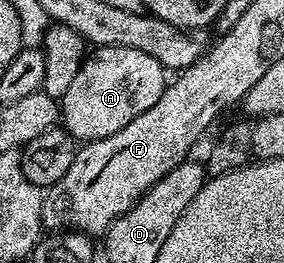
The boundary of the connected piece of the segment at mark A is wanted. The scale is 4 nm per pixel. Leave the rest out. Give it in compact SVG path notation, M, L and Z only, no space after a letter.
M123 46L97 47L83 62L80 72L76 72L72 85L60 100L61 125L82 144L112 136L124 124L132 124L140 112L148 112L160 100L167 85L167 71L145 52Z

